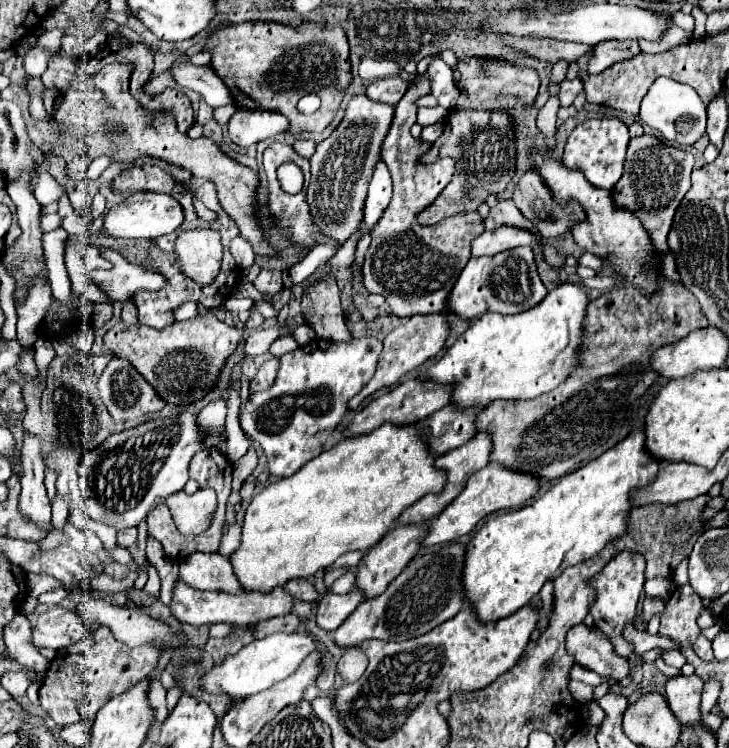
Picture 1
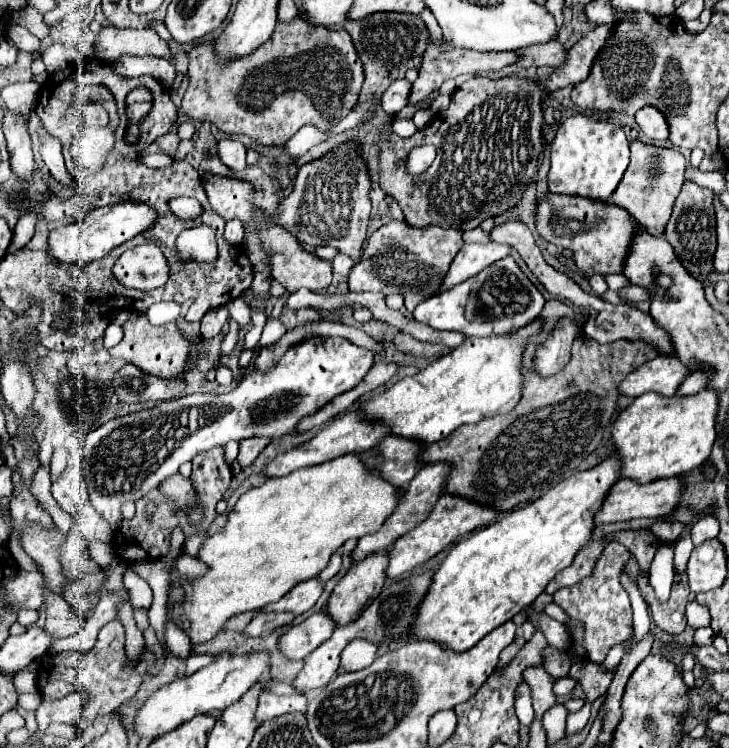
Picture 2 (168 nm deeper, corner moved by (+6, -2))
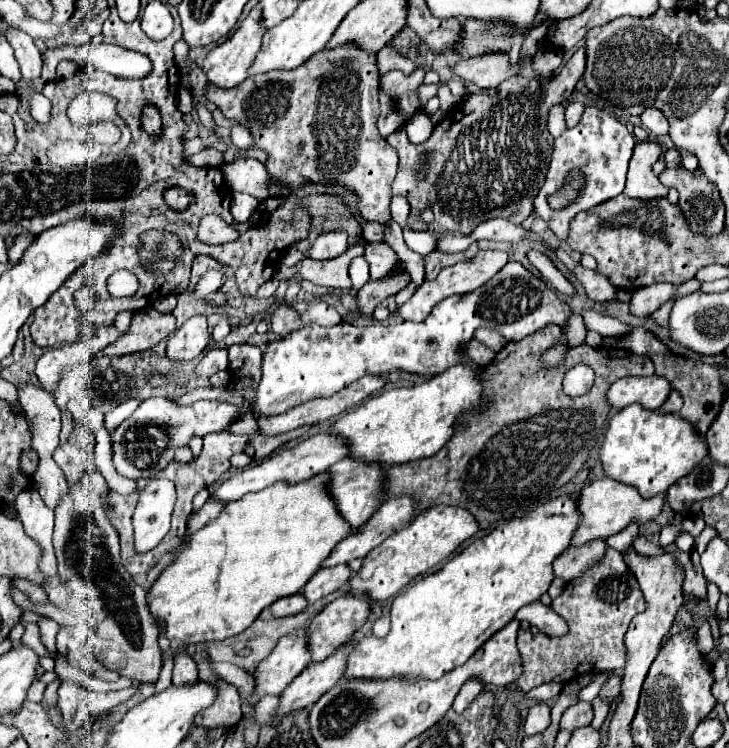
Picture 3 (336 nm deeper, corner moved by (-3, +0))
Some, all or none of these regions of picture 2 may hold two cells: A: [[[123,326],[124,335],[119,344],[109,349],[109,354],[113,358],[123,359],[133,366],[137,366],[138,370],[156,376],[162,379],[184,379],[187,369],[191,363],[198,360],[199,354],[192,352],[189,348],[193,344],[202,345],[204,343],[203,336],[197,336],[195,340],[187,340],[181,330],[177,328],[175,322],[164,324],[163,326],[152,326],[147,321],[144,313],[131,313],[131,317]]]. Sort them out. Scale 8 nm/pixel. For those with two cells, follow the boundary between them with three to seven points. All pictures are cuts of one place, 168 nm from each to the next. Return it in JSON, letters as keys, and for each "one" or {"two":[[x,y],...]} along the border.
{"A":"one"}

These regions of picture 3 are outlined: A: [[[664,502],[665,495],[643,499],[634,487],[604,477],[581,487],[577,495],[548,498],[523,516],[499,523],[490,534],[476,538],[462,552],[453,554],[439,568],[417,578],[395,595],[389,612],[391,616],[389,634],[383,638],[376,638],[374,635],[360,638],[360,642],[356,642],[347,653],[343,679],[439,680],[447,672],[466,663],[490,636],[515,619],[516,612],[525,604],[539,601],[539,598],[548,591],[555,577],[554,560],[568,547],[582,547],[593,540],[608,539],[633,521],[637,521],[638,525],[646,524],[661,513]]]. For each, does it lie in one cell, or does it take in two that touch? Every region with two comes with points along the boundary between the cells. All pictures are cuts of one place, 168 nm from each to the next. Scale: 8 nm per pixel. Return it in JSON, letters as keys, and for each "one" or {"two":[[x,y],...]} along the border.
{"A":{"two":[[576,495],[574,497],[574,507],[578,513],[578,522],[570,537],[570,546]]}}

